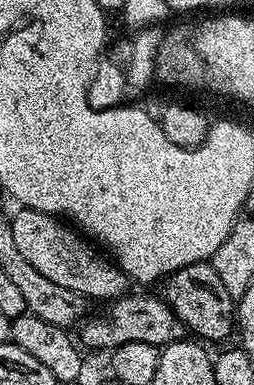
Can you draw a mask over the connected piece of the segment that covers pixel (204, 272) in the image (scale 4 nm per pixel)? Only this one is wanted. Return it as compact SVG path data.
M211 263L191 264L179 268L163 281L162 287L168 295L166 304L173 315L184 323L189 333L195 334L201 341L224 340L234 332L234 298L222 286L222 278L212 268Z

